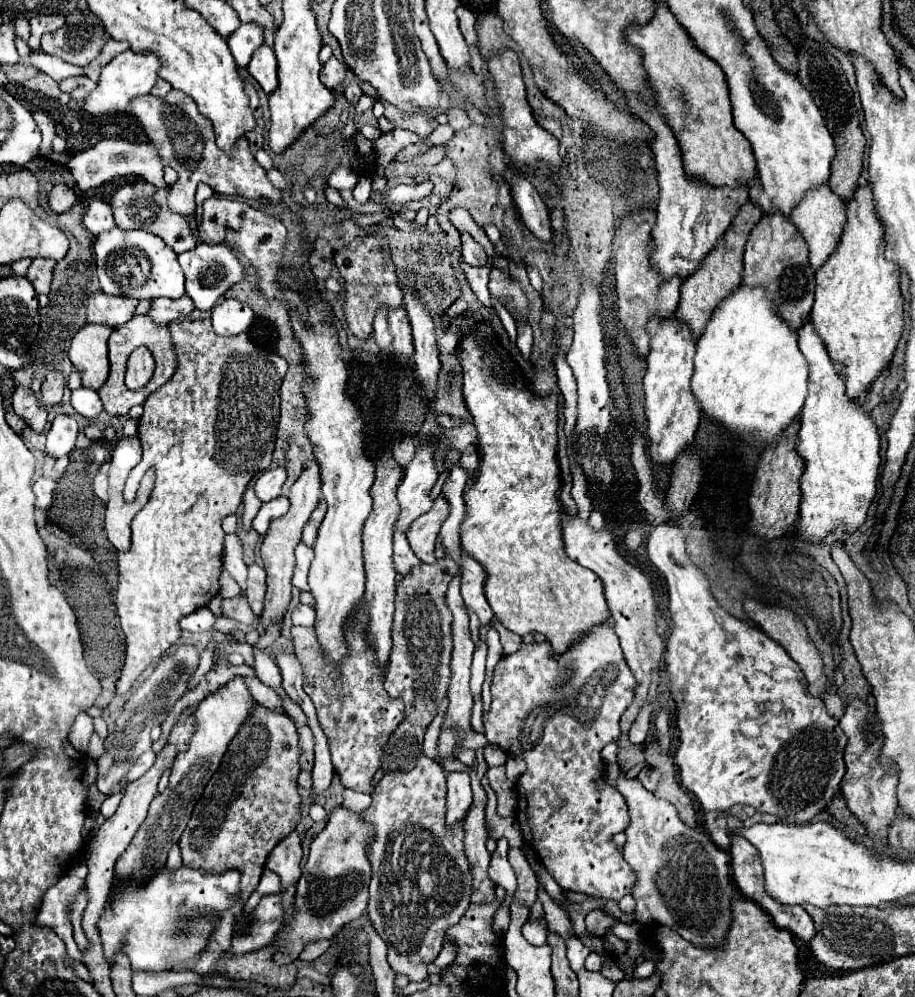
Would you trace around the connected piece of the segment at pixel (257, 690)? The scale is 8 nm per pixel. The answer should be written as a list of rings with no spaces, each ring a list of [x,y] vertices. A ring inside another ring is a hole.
[[[242,677],[243,681],[247,681],[249,691],[253,693],[253,699],[259,701],[261,705],[269,707],[269,709],[283,709],[283,703],[279,697],[275,697],[275,691],[265,687],[257,677]]]

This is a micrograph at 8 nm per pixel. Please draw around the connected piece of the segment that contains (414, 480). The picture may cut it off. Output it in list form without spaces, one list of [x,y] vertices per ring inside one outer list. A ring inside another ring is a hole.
[[[429,439],[427,443],[421,445],[421,449],[415,453],[413,461],[407,467],[401,485],[397,487],[400,505],[397,527],[401,531],[407,531],[417,517],[432,507],[433,500],[427,497],[427,493],[437,481],[437,469],[433,463],[435,449],[431,447],[433,441],[435,439]]]

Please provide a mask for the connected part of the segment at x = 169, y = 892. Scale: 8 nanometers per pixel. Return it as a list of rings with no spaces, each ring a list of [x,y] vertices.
[[[189,867],[175,873],[161,871],[145,885],[127,883],[119,887],[99,921],[105,959],[113,963],[113,953],[123,945],[133,971],[169,971],[177,961],[189,961],[205,949],[217,917],[231,907],[231,895],[237,891],[239,873],[235,869],[223,875],[205,875],[201,869]]]

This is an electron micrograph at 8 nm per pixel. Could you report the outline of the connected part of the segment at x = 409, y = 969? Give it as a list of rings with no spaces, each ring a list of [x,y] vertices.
[[[423,755],[417,761],[415,769],[383,775],[375,791],[371,793],[373,803],[363,813],[365,821],[373,825],[373,837],[371,837],[373,851],[369,855],[373,875],[371,875],[371,887],[369,887],[371,899],[369,899],[367,911],[375,931],[387,943],[389,965],[397,973],[407,975],[409,981],[423,981],[429,977],[427,967],[437,959],[447,929],[459,923],[459,919],[463,917],[469,905],[471,875],[469,875],[467,857],[463,853],[463,823],[447,831],[445,793],[447,789],[445,789],[443,767]]]

